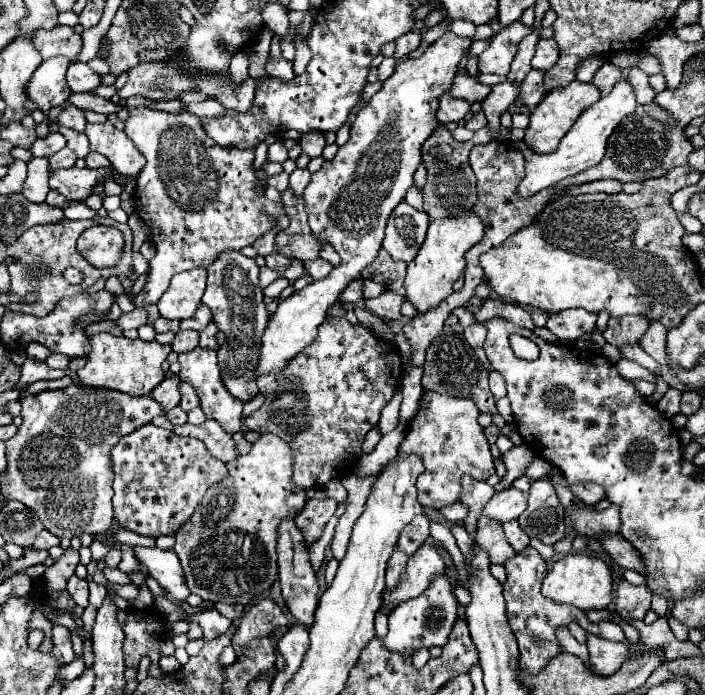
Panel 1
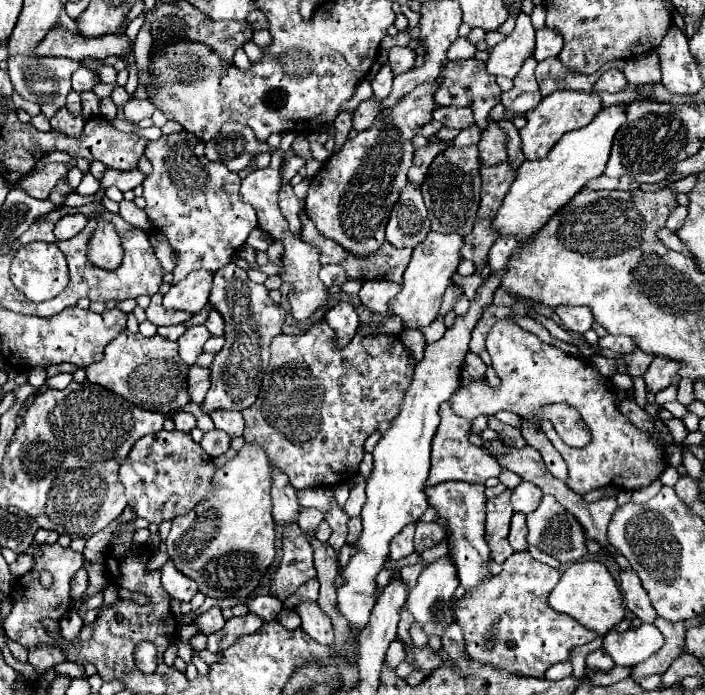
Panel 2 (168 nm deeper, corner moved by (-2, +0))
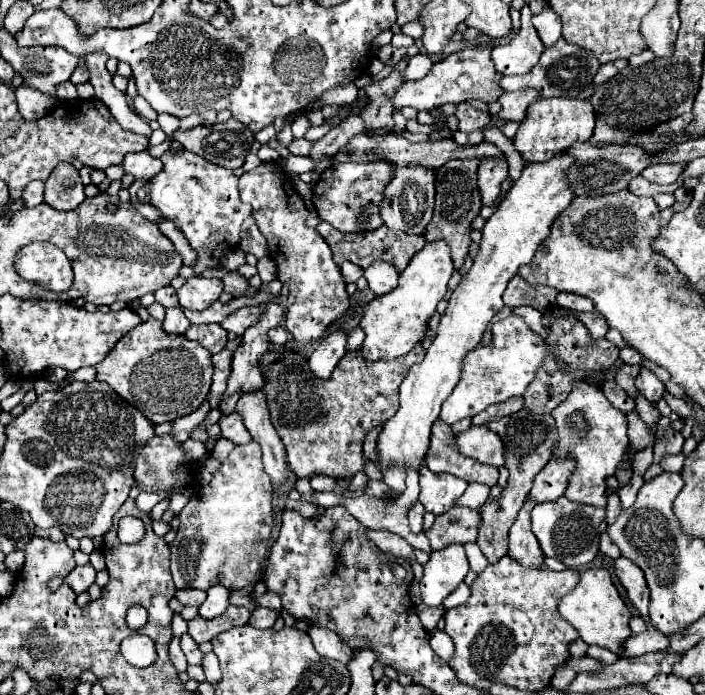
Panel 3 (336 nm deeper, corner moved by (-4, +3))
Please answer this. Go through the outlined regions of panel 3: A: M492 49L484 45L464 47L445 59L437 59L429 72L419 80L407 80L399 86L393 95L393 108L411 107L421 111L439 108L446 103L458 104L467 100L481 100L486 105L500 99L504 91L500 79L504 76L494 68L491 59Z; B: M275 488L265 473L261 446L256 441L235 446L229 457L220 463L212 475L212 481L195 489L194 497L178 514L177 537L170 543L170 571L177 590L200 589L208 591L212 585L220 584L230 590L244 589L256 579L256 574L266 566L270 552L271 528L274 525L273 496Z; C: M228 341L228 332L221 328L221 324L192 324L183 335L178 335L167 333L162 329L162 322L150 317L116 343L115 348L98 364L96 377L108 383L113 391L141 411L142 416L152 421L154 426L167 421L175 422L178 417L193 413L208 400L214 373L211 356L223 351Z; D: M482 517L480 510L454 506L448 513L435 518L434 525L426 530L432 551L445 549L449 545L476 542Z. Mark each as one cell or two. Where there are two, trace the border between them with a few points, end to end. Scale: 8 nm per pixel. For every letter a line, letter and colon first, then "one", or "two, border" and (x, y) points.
A: one
B: one
C: two, border (183, 334), (189, 339), (200, 342), (211, 354)
D: one

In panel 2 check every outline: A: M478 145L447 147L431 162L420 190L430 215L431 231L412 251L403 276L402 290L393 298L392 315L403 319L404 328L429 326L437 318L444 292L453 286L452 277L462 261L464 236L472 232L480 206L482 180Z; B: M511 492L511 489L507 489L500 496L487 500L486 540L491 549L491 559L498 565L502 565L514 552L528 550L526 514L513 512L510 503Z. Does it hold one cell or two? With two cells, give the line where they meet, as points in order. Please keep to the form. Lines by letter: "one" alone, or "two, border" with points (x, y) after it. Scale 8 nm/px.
A: two, border (431, 231), (456, 231), (463, 237)
B: two, border (513, 512), (509, 523), (508, 542), (514, 551)

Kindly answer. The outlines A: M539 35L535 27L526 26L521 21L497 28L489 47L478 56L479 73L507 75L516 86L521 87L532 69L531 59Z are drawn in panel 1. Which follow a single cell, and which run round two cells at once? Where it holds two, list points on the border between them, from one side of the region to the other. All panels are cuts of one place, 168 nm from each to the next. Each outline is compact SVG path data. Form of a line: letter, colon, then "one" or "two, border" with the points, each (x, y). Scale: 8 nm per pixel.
A: two, border (534, 27), (518, 44), (507, 75)

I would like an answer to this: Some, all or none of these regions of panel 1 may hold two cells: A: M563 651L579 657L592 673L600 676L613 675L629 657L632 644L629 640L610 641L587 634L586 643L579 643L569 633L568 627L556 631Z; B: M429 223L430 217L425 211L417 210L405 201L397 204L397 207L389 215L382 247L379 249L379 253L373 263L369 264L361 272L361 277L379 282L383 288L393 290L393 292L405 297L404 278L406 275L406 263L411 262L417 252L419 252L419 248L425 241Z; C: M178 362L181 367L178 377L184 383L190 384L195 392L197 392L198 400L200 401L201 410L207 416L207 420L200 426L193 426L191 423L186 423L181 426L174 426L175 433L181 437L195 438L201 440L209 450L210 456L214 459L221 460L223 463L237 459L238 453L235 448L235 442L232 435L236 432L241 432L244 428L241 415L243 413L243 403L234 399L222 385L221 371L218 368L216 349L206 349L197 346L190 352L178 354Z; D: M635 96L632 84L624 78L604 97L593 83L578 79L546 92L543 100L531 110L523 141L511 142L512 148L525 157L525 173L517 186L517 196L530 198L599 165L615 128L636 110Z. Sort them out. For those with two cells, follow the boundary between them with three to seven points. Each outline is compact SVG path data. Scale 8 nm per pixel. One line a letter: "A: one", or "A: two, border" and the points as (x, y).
A: two, border (586, 643), (585, 647), (589, 654), (590, 663), (596, 672)
B: two, border (381, 247), (394, 259), (402, 260), (405, 263)
C: two, border (207, 419), (214, 419), (231, 435)
D: two, border (601, 97), (576, 118), (560, 138), (553, 151), (536, 153), (522, 142)

